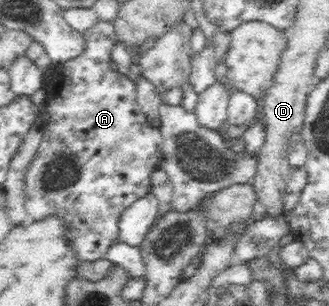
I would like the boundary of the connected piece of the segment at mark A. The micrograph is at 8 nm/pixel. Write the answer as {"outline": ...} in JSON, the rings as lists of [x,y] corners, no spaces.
{"outline":[[[99,20],[96,24],[92,25],[90,29],[82,32],[83,35],[83,51],[76,58],[71,58],[64,61],[59,65],[53,66],[48,72],[48,77],[44,82],[43,87],[47,90],[48,99],[46,100],[46,120],[42,126],[42,139],[39,148],[33,157],[33,162],[28,166],[25,171],[25,210],[32,219],[38,220],[48,217],[50,214],[61,214],[69,225],[72,225],[72,244],[76,246],[77,257],[81,262],[92,263],[106,258],[107,251],[115,243],[121,242],[119,220],[126,208],[129,208],[133,203],[136,203],[142,197],[150,194],[150,177],[151,173],[158,169],[163,158],[163,137],[161,131],[154,128],[148,122],[146,116],[142,113],[138,101],[136,100],[136,87],[132,78],[122,78],[112,69],[110,69],[110,61],[112,57],[112,47],[118,40],[118,31],[115,29],[114,24],[110,21]]]}

